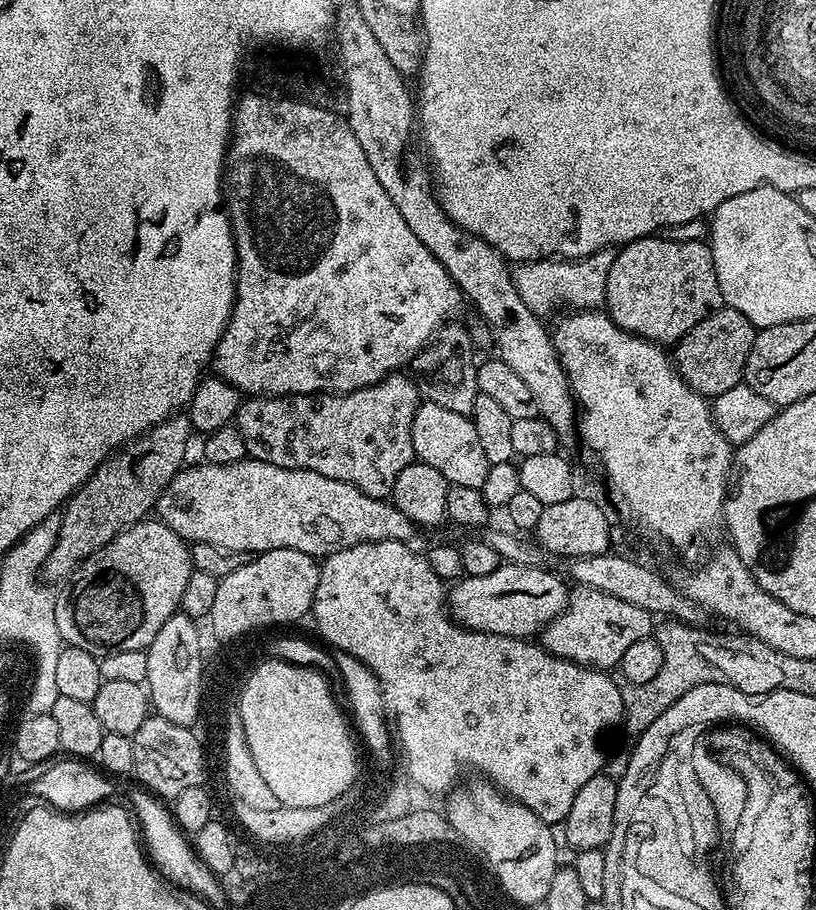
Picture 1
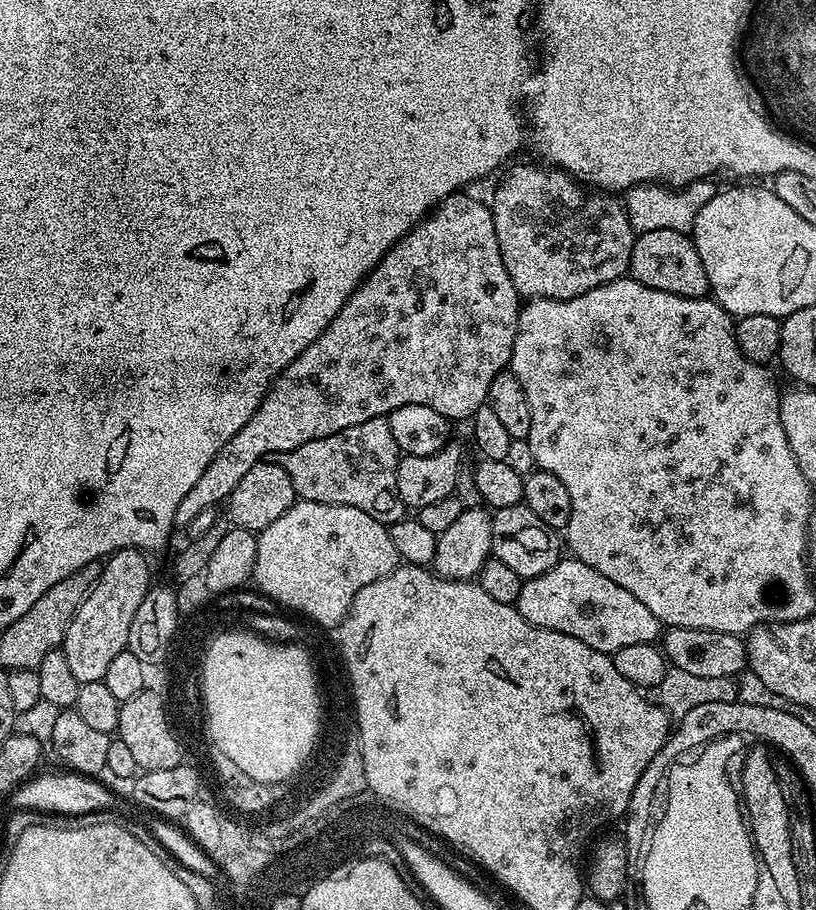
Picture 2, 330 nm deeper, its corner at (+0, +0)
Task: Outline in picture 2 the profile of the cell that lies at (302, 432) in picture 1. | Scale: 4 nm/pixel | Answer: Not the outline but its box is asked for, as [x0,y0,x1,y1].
[278,416,406,526]

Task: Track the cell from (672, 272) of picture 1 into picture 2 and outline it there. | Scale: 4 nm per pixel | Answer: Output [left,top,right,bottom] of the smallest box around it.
[630,230,709,298]

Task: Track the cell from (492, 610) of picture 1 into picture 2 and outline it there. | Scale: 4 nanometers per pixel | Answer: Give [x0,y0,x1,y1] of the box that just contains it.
[514,558,662,654]

